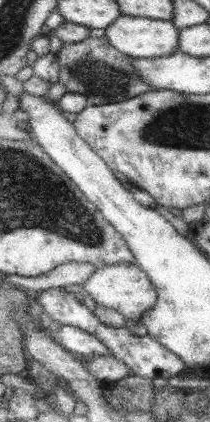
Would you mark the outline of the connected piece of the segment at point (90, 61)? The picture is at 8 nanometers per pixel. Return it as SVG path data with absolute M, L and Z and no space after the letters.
M107 35L90 37L82 43L64 43L58 54L61 63L60 82L70 92L87 95L91 105L120 103L155 89L135 70L134 57L116 49Z

